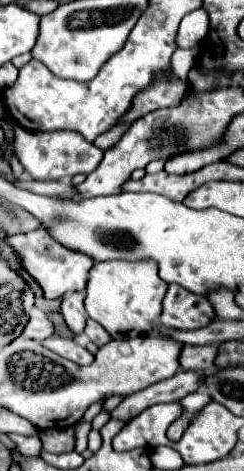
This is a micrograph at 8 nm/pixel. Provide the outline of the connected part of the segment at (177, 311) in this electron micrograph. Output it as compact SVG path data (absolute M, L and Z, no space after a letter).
M171 284L163 300L163 312L159 320L171 330L197 330L213 322L213 316L213 308L207 298Z

